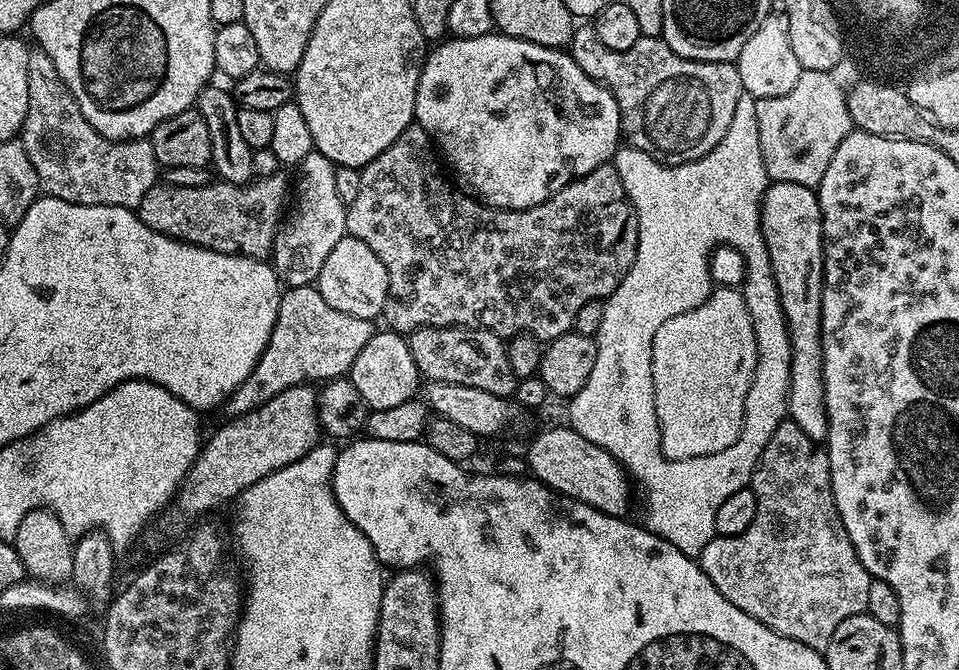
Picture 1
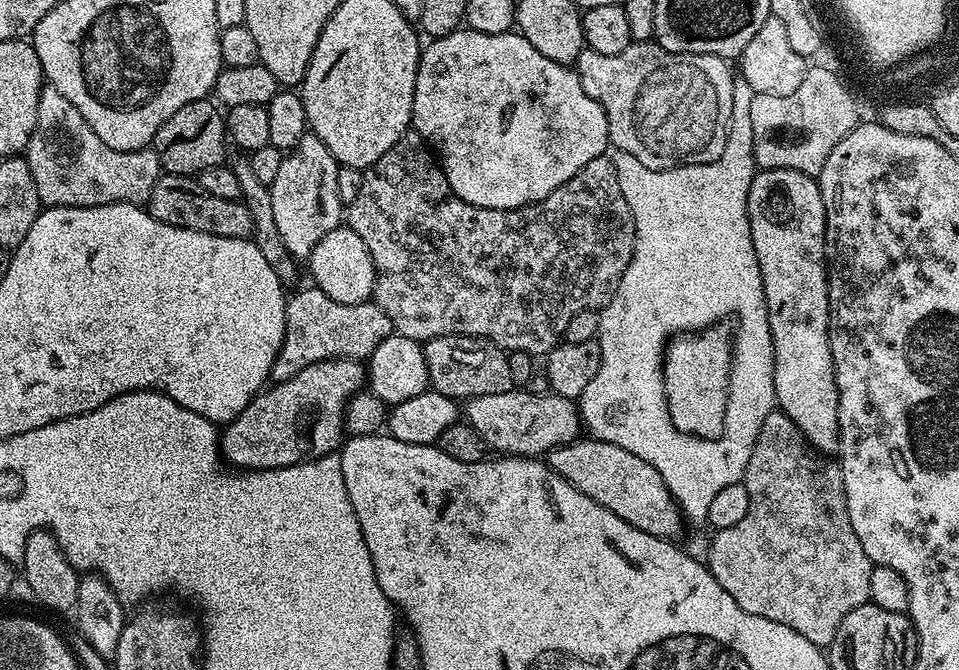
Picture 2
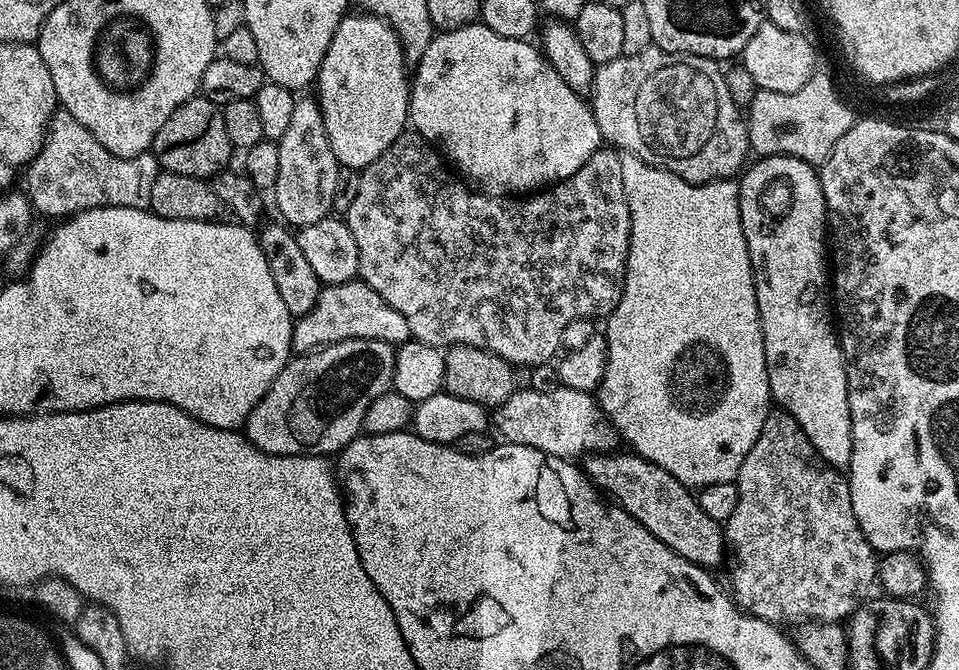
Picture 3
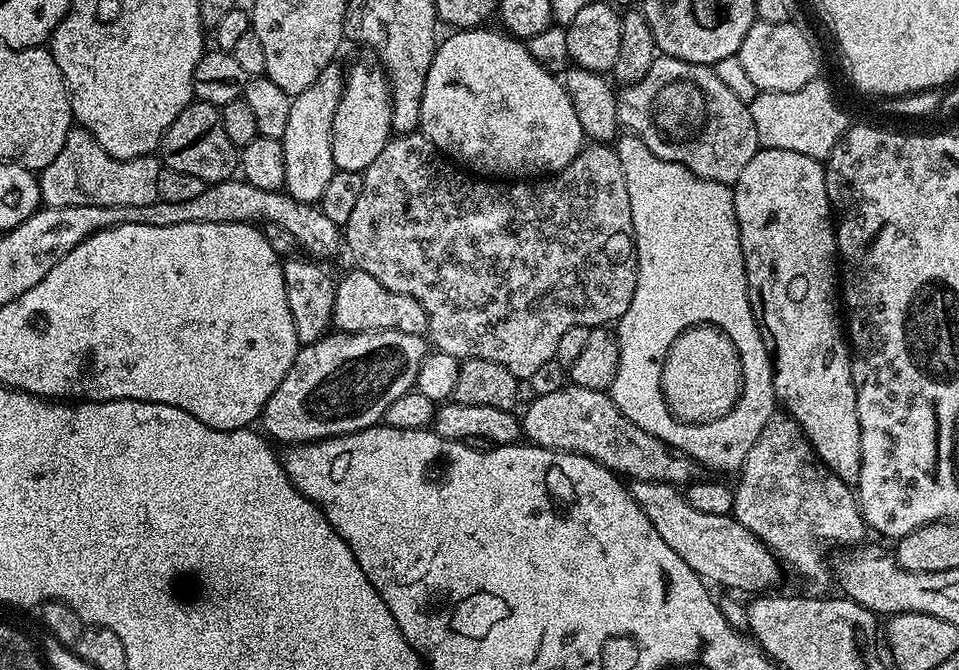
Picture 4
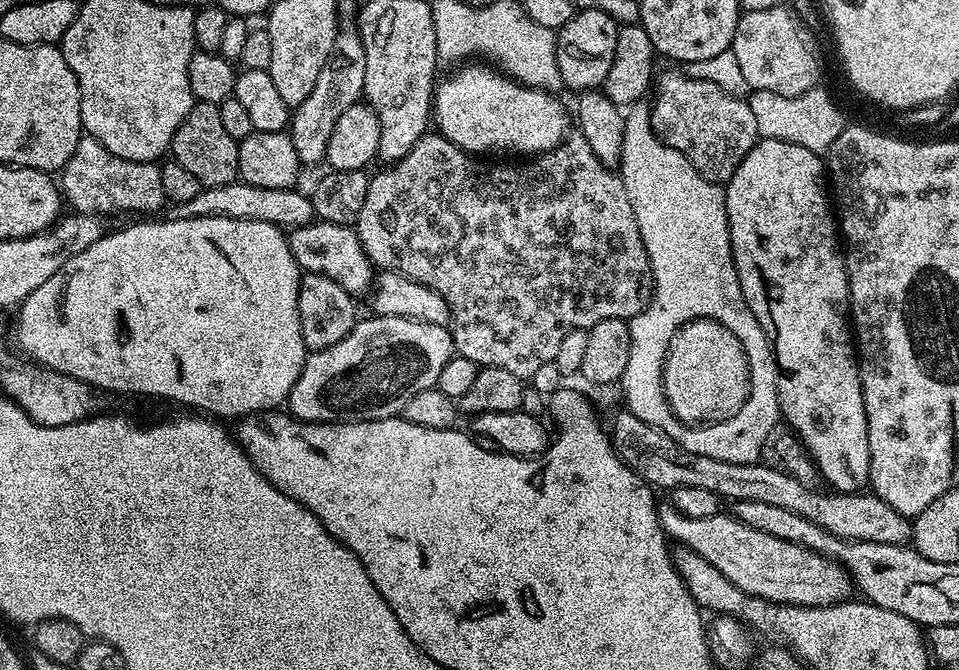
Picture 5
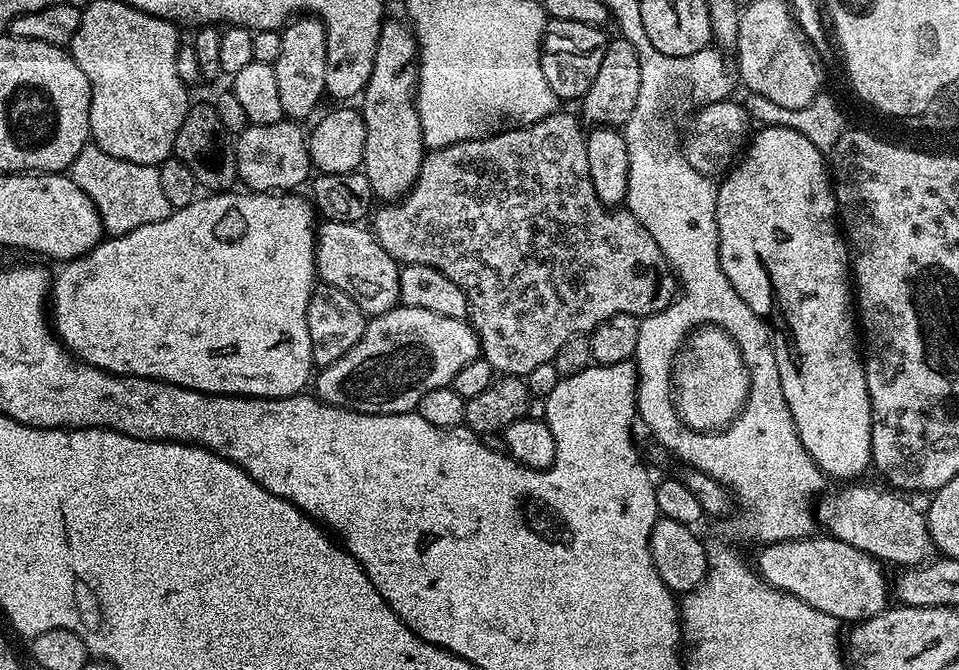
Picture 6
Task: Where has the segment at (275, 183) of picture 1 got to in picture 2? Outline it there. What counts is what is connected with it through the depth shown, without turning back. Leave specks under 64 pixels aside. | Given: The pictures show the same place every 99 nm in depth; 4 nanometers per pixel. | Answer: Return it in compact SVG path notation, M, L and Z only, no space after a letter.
M161 174L158 182L154 182L154 190L150 190L146 210L158 218L158 222L186 230L198 230L202 234L218 234L222 238L248 238L253 235L252 215L244 203L230 198L218 198L202 190L200 183L191 176Z

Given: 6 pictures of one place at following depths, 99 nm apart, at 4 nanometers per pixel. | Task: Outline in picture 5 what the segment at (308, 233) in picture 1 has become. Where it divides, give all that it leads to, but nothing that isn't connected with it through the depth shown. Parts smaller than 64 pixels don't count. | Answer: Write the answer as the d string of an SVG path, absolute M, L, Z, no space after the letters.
M341 27L336 33L330 58L326 58L326 66L322 66L322 74L318 74L318 82L314 82L314 90L310 90L310 98L306 98L306 102L302 102L302 106L298 106L290 116L290 135L301 165L325 163L326 142L330 142L334 122L338 122L350 106L361 103L365 82L366 50L359 31L355 27Z

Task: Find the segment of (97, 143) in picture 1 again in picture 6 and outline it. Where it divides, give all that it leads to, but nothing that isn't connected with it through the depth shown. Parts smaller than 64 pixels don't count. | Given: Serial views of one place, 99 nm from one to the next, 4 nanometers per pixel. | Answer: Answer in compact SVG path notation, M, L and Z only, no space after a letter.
M89 142L84 145L78 158L74 158L70 175L78 190L82 190L82 194L86 194L98 210L104 231L109 237L125 236L138 230L138 226L162 222L173 212L162 191L157 165L114 158L114 154L106 154L106 150Z

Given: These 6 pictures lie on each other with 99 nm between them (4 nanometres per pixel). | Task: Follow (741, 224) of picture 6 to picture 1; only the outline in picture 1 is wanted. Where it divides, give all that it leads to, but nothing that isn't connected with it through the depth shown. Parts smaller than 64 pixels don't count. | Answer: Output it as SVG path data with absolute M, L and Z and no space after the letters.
M771 181L760 203L760 225L766 250L770 254L770 266L774 270L774 282L778 282L778 298L782 302L782 314L790 334L792 347L791 384L788 391L788 416L802 431L817 442L828 439L828 415L826 394L822 378L822 286L824 285L824 231L820 198L813 189L798 186L798 182Z

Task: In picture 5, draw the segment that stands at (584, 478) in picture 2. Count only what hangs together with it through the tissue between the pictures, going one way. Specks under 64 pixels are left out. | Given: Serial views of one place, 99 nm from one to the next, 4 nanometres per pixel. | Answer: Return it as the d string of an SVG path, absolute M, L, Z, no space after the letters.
M668 502L661 503L658 511L660 524L669 541L700 554L706 562L710 562L710 566L714 566L714 570L726 574L726 578L730 578L730 582L748 596L766 598L775 604L821 608L841 604L853 595L852 577L835 560L800 544L786 542L774 534L754 530L754 526L746 526L731 514L686 518Z

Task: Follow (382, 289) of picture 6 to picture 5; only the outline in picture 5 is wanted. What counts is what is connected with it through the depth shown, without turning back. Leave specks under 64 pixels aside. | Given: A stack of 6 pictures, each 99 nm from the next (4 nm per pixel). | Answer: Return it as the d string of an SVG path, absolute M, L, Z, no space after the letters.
M316 220L309 225L291 229L287 237L291 253L294 254L295 261L303 273L330 277L354 298L362 293L365 295L371 289L376 277L374 266L362 250L355 229L349 225Z

